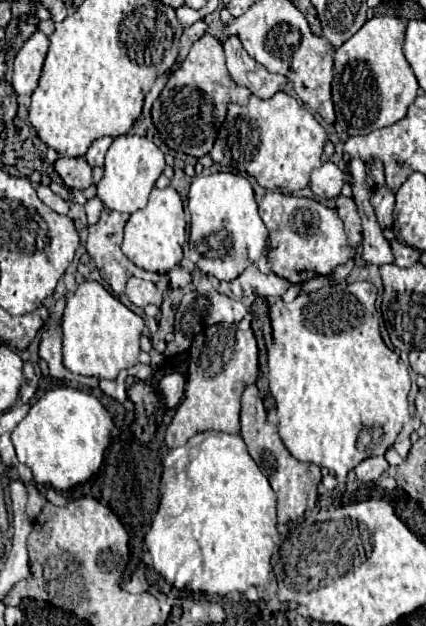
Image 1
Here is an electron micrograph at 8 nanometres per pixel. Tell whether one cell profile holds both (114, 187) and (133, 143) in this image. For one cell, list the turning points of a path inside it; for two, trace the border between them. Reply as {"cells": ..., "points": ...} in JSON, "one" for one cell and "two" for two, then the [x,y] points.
{"cells":"one","points":[[122,186]]}

